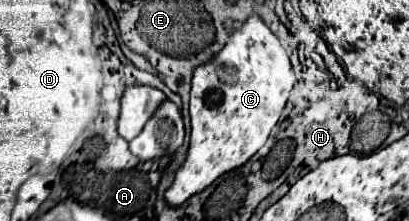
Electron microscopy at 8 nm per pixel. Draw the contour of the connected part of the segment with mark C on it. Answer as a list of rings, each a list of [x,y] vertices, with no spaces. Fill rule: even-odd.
[[[250,16],[244,26],[228,38],[224,50],[216,54],[216,66],[212,60],[194,70],[190,148],[184,164],[176,172],[174,184],[166,190],[168,204],[186,204],[192,194],[202,192],[218,176],[244,166],[264,146],[270,130],[280,120],[292,86],[294,74],[280,40],[260,16]]]

